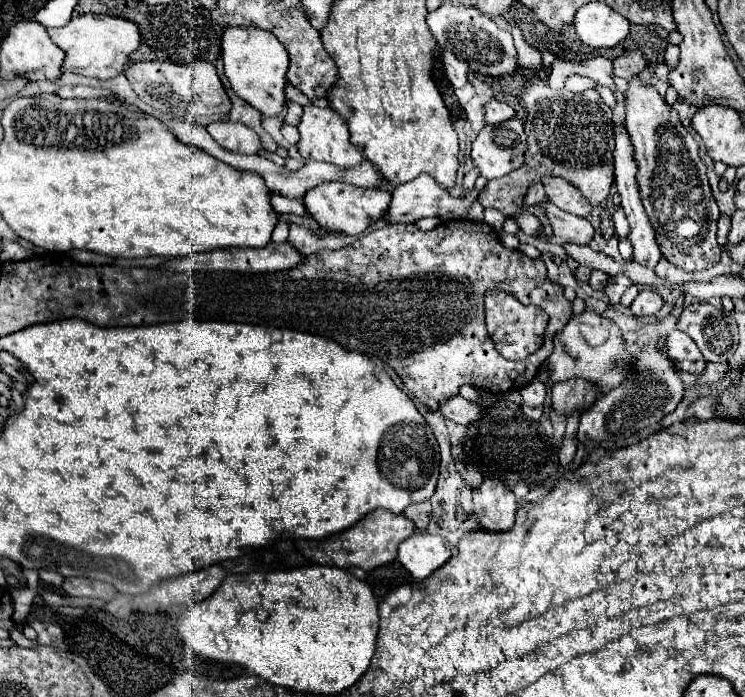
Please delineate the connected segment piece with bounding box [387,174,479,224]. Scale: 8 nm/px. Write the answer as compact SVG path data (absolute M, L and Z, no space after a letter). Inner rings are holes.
M421 174L417 176L415 180L409 180L401 186L397 186L391 196L391 204L389 204L389 210L387 210L387 218L389 222L393 224L413 224L417 222L419 218L427 218L427 216L437 216L437 218L443 218L443 220L449 219L463 219L467 217L471 202L478 197L479 192L473 190L467 198L453 198L445 188L441 188L429 174Z

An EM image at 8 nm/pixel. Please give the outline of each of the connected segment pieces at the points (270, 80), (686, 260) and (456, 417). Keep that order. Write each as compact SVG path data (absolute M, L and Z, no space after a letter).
M239 26L239 28L225 28L221 52L225 62L225 76L233 92L263 116L277 116L287 104L285 88L287 88L289 56L285 46L269 32L257 30L255 26L247 28Z
M637 76L629 80L625 94L625 128L635 148L637 188L643 208L655 228L657 244L663 256L685 272L703 272L713 268L723 248L717 244L719 208L705 176L705 164L699 158L699 146L683 128L677 112L657 94L653 86L643 86Z
M459 394L449 398L449 400L445 400L445 402L441 402L439 410L441 410L441 414L445 418L449 418L449 420L453 420L457 424L471 424L471 422L475 422L475 420L479 420L483 416L481 406L477 406L471 400L461 398Z

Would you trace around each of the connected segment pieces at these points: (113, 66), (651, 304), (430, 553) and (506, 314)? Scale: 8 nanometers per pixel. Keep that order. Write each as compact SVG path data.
M81 14L67 26L49 28L47 32L51 40L65 52L61 72L73 72L97 80L109 80L121 74L125 70L125 64L129 62L129 54L135 52L141 44L141 34L135 22L101 14Z
M645 288L639 292L639 296L633 300L631 304L631 312L637 316L637 318L645 318L645 316L655 316L663 306L663 300L659 296L657 290L651 290L651 288Z
M415 532L411 538L399 544L399 562L405 566L407 572L411 572L415 580L425 580L427 576L431 576L451 556L453 550L441 536Z
M487 290L485 316L487 316L487 330L491 334L491 340L495 342L497 352L507 360L521 360L521 358L533 354L543 342L543 334L547 327L547 314L535 305L521 304L507 292Z

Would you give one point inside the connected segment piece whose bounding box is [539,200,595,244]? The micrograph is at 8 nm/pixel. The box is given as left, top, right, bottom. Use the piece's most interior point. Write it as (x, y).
(568, 228)

